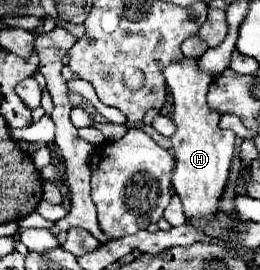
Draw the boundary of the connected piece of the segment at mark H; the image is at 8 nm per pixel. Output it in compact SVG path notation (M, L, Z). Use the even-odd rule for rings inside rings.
M183 57L177 63L171 63L165 71L165 79L169 91L173 95L173 121L175 121L175 135L171 137L173 143L173 157L175 157L175 171L173 171L173 187L181 197L185 207L187 219L191 217L207 217L217 209L219 197L229 177L231 157L233 157L233 131L221 129L219 119L221 113L209 109L207 105L207 89L215 79L215 73L201 71L197 67L197 59Z

